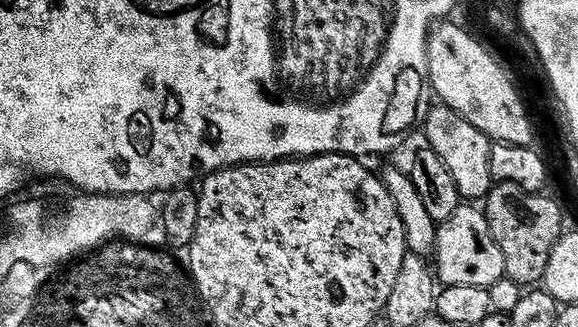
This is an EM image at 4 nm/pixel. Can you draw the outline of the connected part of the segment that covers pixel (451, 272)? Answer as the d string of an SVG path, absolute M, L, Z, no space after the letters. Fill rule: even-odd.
M477 205L457 207L451 217L440 220L431 263L435 268L436 282L445 287L471 285L493 289L500 279L506 278L503 249L491 233L491 225L484 210Z

